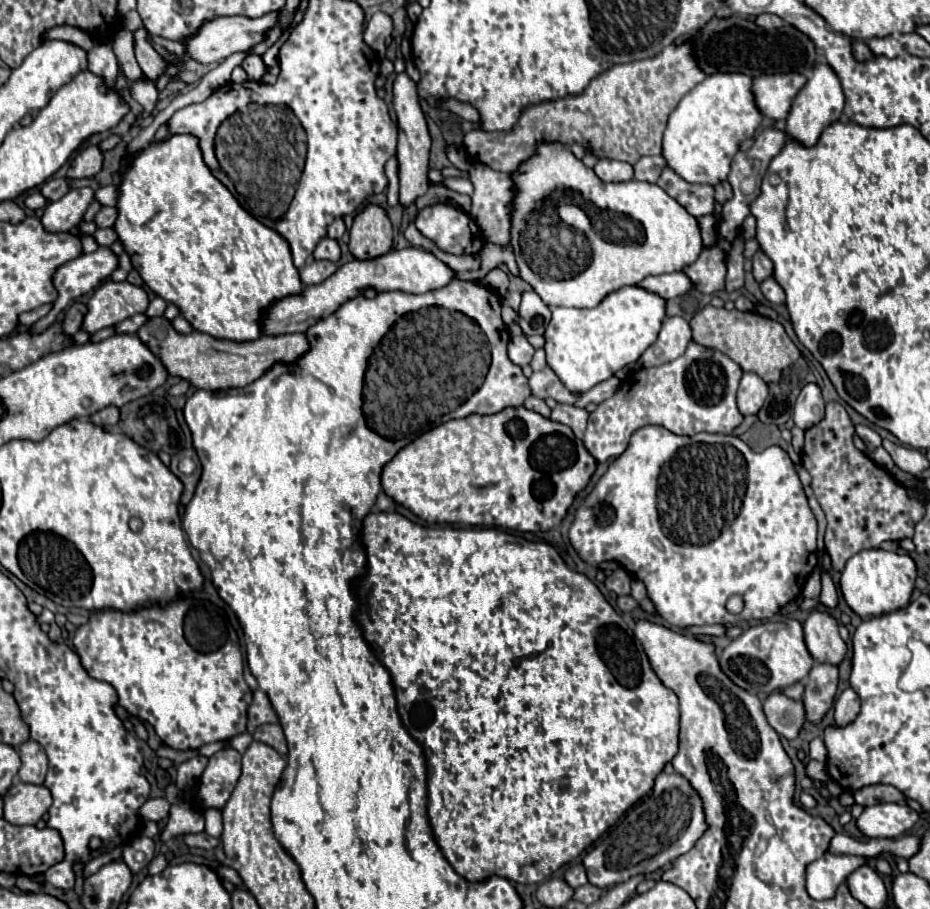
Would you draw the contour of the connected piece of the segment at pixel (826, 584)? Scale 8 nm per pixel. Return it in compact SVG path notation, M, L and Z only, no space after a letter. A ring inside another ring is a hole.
M823 571L823 591L819 595L819 601L827 607L827 609L835 609L837 607L837 589L831 581L831 575L827 571Z

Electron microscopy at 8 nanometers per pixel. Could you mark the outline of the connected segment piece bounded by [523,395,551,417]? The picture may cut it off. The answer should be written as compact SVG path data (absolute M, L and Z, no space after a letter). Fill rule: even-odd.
M533 395L527 397L527 401L523 403L523 407L525 409L531 409L531 411L543 415L543 417L549 417L549 413L551 413L551 409L547 407L547 403L543 399L539 399L539 397L533 397Z

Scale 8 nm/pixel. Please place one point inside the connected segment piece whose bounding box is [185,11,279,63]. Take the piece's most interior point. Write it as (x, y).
(216, 40)

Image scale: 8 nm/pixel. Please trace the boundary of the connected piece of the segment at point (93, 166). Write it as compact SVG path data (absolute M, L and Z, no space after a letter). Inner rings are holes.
M87 145L83 147L77 157L73 159L67 177L69 179L81 179L81 177L93 177L101 171L101 163L103 163L103 153L99 149L99 145Z

